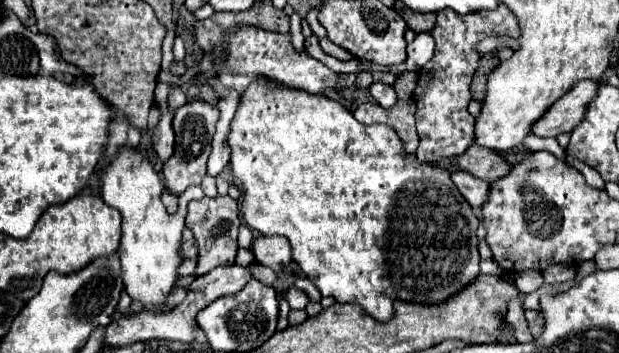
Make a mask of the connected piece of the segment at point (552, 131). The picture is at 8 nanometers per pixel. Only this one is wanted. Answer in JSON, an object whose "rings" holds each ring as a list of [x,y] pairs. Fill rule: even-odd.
{"rings":[[[600,80],[578,82],[566,96],[562,96],[562,100],[558,100],[558,104],[546,112],[546,116],[532,126],[532,134],[558,136],[562,132],[572,132],[586,116],[586,108],[590,100],[594,100],[594,92],[598,92],[598,88]]]}

